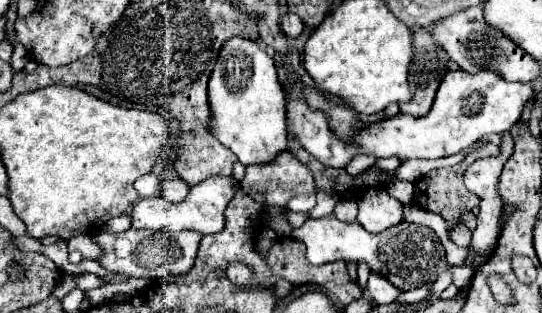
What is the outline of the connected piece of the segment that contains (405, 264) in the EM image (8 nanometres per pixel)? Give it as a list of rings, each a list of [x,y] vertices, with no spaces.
[[[320,218],[320,220],[308,220],[306,226],[292,230],[290,234],[296,240],[302,240],[306,244],[306,258],[312,264],[326,264],[332,260],[344,260],[344,262],[366,262],[372,272],[380,272],[388,282],[392,282],[400,290],[414,290],[420,286],[432,284],[440,274],[452,272],[452,284],[456,284],[460,290],[468,284],[468,280],[474,274],[472,266],[448,266],[444,246],[440,244],[434,230],[406,222],[402,220],[396,226],[390,226],[382,234],[372,234],[364,230],[358,222],[340,222],[336,218]]]

